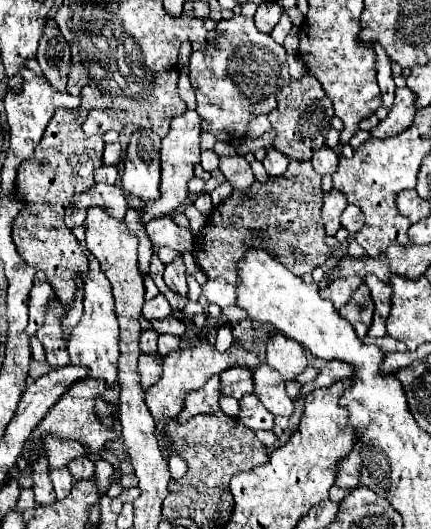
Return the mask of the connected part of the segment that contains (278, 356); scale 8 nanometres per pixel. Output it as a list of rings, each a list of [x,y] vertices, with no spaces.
[[[271,333],[267,339],[267,365],[281,373],[285,381],[293,381],[307,367],[307,357],[301,345],[289,341],[281,333]]]

